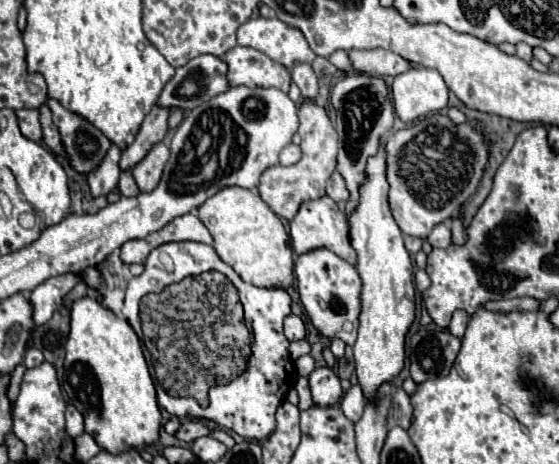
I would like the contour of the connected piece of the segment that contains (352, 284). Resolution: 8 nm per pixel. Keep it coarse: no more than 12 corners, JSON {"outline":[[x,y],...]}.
{"outline":[[326,248],[296,256],[300,300],[326,338],[356,340],[362,280]]}

